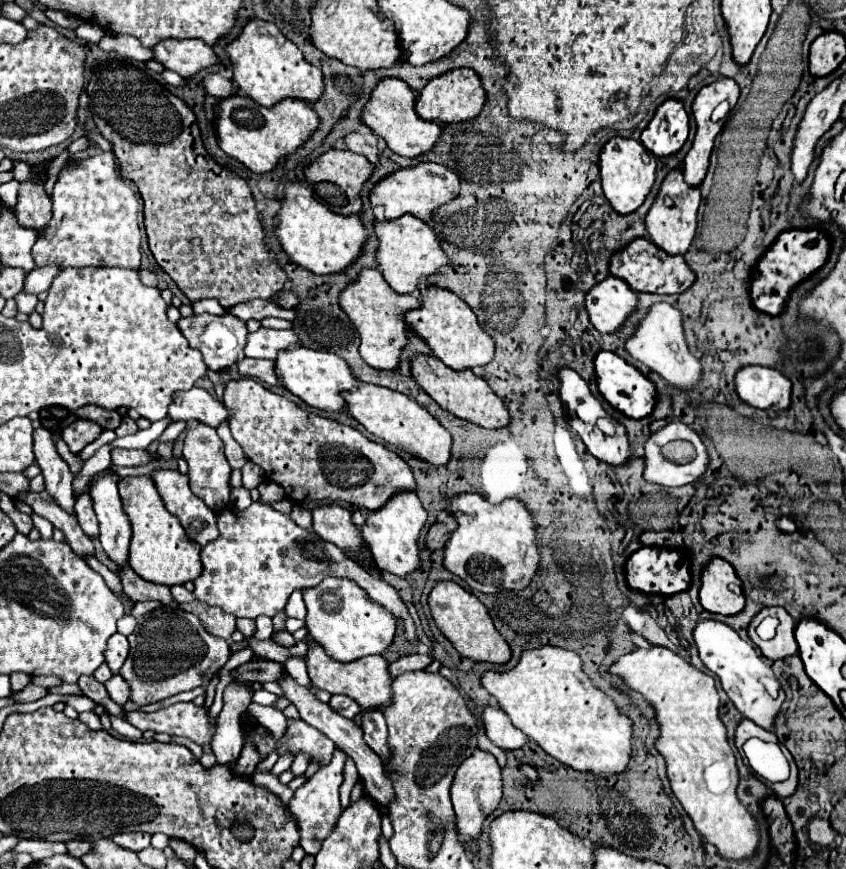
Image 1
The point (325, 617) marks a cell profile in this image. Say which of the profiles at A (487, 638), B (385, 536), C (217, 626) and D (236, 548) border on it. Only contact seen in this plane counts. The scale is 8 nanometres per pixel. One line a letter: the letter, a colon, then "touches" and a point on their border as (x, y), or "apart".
A: apart
B: apart
C: apart
D: touches (362, 589)

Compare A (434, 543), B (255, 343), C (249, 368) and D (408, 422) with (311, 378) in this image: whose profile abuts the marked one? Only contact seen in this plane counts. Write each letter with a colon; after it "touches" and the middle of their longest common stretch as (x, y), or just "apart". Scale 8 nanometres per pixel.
A: apart
B: touches (284, 350)
C: touches (275, 372)
D: touches (348, 391)

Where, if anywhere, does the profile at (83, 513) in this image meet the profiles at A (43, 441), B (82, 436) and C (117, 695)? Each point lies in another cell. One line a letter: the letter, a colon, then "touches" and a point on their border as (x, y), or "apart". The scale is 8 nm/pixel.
A: touches (73, 506)
B: apart
C: apart

